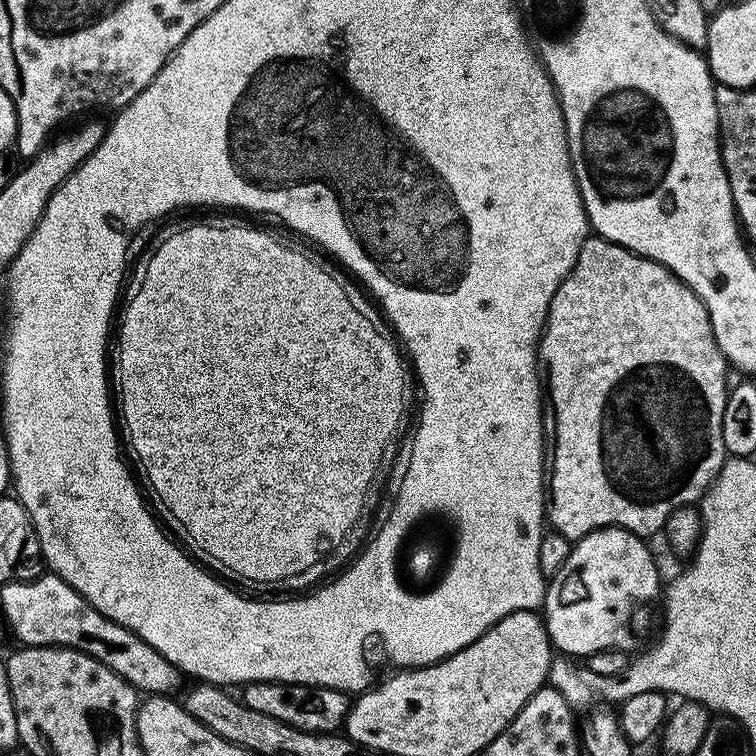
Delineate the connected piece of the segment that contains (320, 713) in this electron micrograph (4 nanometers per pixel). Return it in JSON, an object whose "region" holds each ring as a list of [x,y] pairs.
{"region":[[[262,682],[247,685],[243,692],[242,702],[250,710],[258,714],[267,714],[277,722],[286,722],[286,726],[294,726],[294,730],[302,730],[310,734],[339,733],[347,725],[348,715],[352,712],[354,703],[349,693],[301,684]]]}

